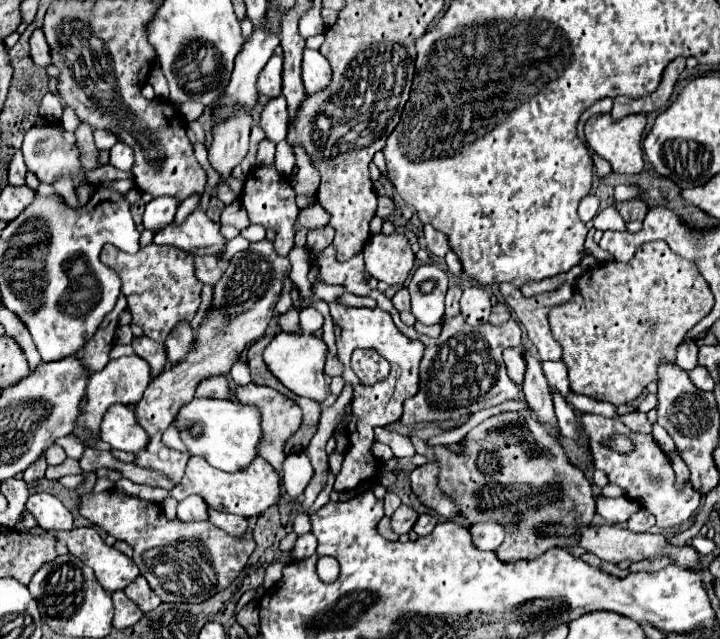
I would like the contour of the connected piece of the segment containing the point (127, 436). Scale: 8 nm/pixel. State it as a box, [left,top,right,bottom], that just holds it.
[101,404,149,454]

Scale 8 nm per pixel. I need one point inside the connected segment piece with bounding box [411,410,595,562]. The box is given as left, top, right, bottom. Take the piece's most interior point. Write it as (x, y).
(511, 465)

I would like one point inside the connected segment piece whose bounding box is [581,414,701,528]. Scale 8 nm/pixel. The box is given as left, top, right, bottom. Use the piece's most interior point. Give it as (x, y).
(646, 476)

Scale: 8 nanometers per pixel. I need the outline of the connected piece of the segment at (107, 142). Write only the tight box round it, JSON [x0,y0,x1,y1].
[95,130,117,150]

